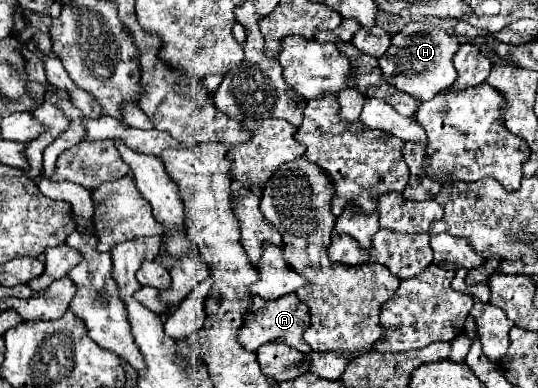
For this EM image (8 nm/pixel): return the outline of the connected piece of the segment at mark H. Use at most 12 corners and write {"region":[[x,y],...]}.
{"region":[[404,25],[378,59],[392,87],[428,101],[454,83],[452,25]]}

